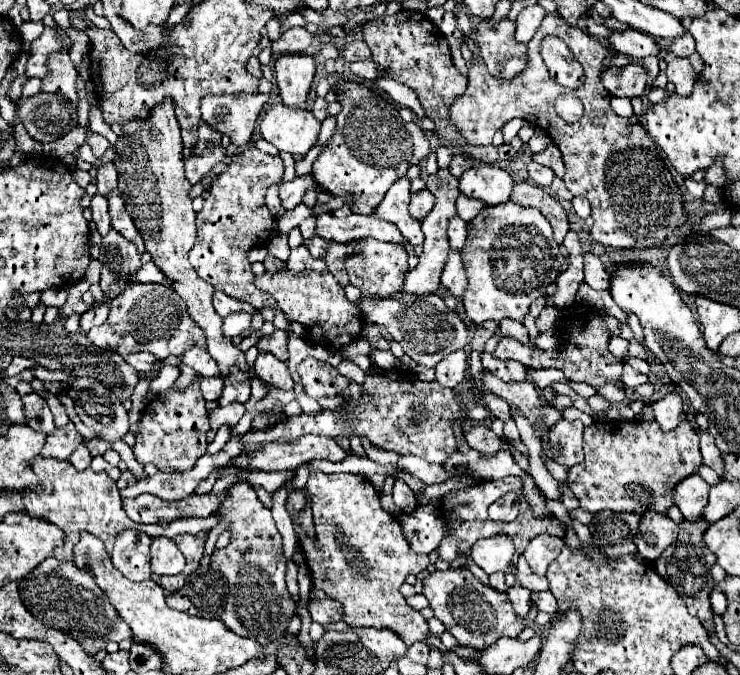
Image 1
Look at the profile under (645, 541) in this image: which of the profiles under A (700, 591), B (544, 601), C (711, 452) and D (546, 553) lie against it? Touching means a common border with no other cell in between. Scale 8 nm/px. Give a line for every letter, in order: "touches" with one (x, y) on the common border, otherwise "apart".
A: touches (669, 545)
B: apart
C: apart
D: apart

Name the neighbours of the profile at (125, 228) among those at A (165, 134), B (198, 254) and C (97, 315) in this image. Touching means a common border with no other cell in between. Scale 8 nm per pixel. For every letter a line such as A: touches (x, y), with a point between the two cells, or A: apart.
A: touches (132, 219)
B: apart
C: apart

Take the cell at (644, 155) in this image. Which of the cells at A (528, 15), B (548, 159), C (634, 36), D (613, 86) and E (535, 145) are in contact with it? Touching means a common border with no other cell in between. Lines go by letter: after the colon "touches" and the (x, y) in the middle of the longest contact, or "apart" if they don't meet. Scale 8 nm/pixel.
A: touches (536, 29)
B: touches (561, 157)
C: touches (610, 47)
D: touches (603, 84)
E: touches (548, 136)

